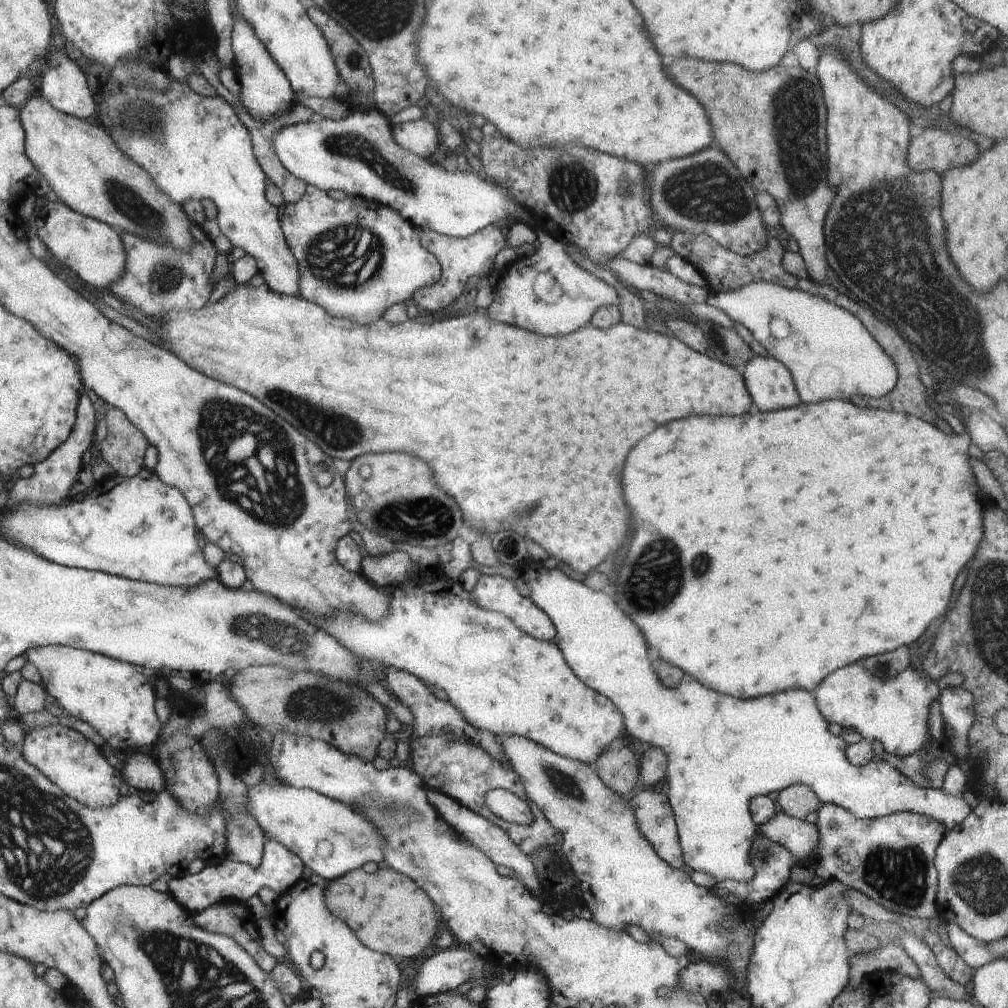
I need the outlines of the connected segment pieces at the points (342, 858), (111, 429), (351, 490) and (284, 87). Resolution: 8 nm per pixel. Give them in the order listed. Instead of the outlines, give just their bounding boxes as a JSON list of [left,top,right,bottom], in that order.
[[247,782,387,880],[96,406,149,477],[343,453,464,550],[231,19,296,123]]

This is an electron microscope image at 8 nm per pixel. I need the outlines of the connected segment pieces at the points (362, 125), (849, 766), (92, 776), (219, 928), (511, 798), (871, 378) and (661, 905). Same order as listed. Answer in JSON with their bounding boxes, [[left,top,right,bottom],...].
[[273,111,538,238],[519,562,972,883],[21,725,123,809],[193,902,276,972],[484,789,533,826],[707,281,896,404],[496,735,756,981]]

